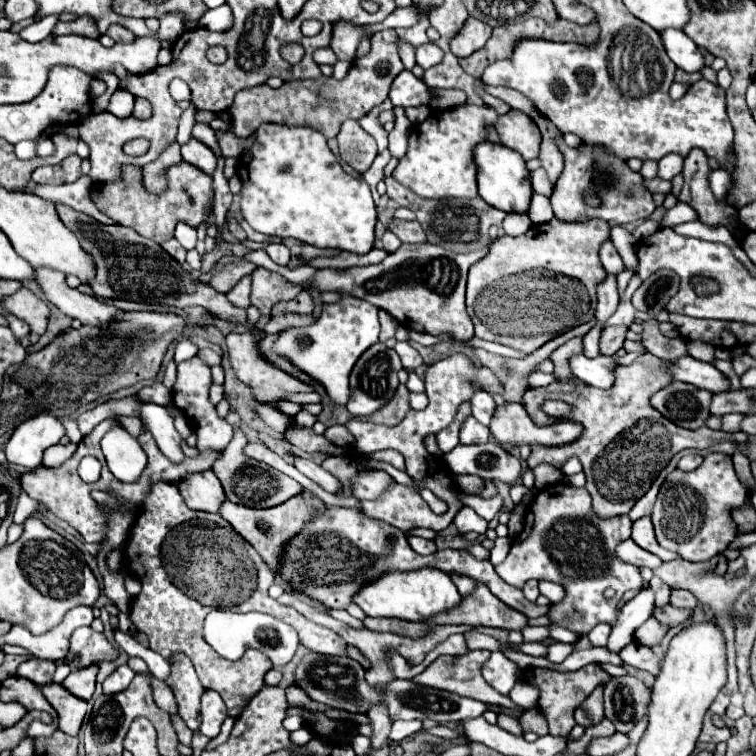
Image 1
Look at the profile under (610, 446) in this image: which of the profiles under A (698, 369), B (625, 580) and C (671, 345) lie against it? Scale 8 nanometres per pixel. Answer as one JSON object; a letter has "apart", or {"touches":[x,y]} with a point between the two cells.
{"A":{"touches":[671,372]},"B":{"touches":[594,511]},"C":{"touches":[658,356]}}

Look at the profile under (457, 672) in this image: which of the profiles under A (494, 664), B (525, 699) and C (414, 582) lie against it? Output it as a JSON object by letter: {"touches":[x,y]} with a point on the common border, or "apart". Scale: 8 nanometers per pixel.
{"A":{"touches":[487,682]},"B":{"touches":[515,702]},"C":"apart"}

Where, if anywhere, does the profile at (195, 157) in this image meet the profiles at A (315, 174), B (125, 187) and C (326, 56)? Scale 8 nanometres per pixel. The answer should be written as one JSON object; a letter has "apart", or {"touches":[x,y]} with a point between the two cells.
{"A":"apart","B":{"touches":[197,167]},"C":"apart"}

